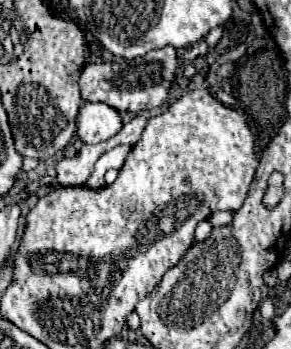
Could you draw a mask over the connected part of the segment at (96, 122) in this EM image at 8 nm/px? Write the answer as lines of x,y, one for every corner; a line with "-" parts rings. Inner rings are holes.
85,102
77,114
77,138
85,144
97,144
121,130
121,114
107,104

